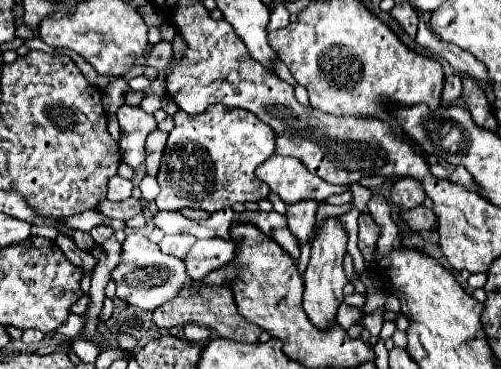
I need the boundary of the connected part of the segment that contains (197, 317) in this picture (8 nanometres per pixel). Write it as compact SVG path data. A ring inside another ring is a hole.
M205 285L201 289L183 289L175 299L159 305L155 311L153 311L153 323L157 327L175 327L175 325L185 325L185 323L199 323L199 325L205 325L213 331L217 331L221 337L225 339L235 339L235 341L257 341L259 339L259 333L261 329L257 325L253 325L251 321L243 319L239 313L237 313L237 305L233 301L233 293L227 285Z

